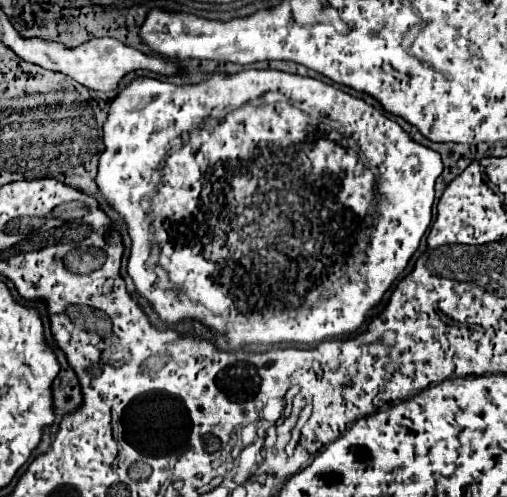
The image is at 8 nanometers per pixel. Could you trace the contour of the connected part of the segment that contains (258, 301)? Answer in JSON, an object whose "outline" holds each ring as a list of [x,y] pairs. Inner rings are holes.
{"outline":[[[245,69],[245,71],[239,71],[239,73],[223,73],[223,71],[213,71],[213,73],[205,73],[205,77],[203,77],[203,81],[199,81],[199,83],[185,83],[185,85],[175,85],[175,83],[169,83],[169,81],[163,81],[163,79],[153,79],[153,77],[137,77],[137,79],[133,79],[133,81],[131,81],[131,83],[127,83],[127,85],[123,85],[123,89],[121,89],[121,91],[119,91],[119,95],[117,95],[117,97],[115,97],[115,99],[113,99],[113,101],[111,101],[111,105],[109,105],[109,115],[107,115],[107,121],[105,121],[105,123],[103,123],[103,145],[105,145],[105,149],[103,149],[103,153],[101,153],[101,155],[99,155],[99,165],[97,165],[97,175],[95,175],[95,183],[97,183],[97,187],[99,187],[99,191],[101,191],[101,195],[103,195],[103,199],[105,199],[105,201],[107,201],[107,203],[109,203],[109,205],[111,205],[111,207],[113,207],[113,209],[115,209],[115,211],[117,211],[117,213],[118,213],[118,214],[119,214],[119,216],[120,216],[120,217],[121,217],[121,219],[122,219],[122,221],[123,221],[123,223],[124,223],[124,225],[125,225],[125,226],[126,226],[126,228],[127,228],[127,233],[129,233],[129,237],[131,237],[131,254],[130,254],[130,256],[129,256],[129,259],[128,259],[128,265],[127,265],[127,271],[128,271],[128,274],[129,274],[129,276],[130,276],[130,277],[131,277],[131,279],[133,279],[133,283],[135,283],[135,285],[137,285],[137,293],[139,293],[139,295],[141,295],[141,297],[145,297],[145,299],[147,299],[147,301],[149,301],[149,303],[151,303],[151,307],[153,307],[153,309],[155,309],[155,313],[157,313],[157,315],[159,315],[159,319],[161,319],[161,320],[162,320],[162,321],[163,321],[163,322],[167,322],[167,323],[171,323],[171,324],[178,324],[178,323],[179,323],[179,322],[181,322],[181,321],[187,321],[187,320],[199,320],[199,322],[201,322],[201,323],[202,323],[202,324],[204,324],[204,325],[206,325],[206,326],[209,326],[209,327],[210,327],[210,328],[211,328],[211,329],[213,329],[213,331],[215,331],[215,333],[217,333],[217,335],[219,335],[219,331],[223,331],[223,337],[225,337],[225,341],[227,341],[227,343],[229,343],[229,347],[231,347],[231,349],[239,349],[239,347],[247,347],[247,345],[277,345],[277,343],[303,343],[303,345],[313,345],[313,343],[321,343],[321,341],[325,341],[325,339],[331,339],[331,337],[341,337],[341,335],[351,335],[351,333],[357,333],[357,331],[359,331],[359,327],[361,327],[361,325],[363,325],[363,323],[365,323],[365,319],[367,319],[367,313],[369,313],[369,311],[371,311],[371,309],[375,309],[375,307],[377,307],[377,305],[379,305],[379,303],[381,303],[381,299],[383,299],[383,295],[385,295],[385,291],[387,291],[387,289],[389,289],[389,287],[391,287],[391,285],[393,285],[393,281],[395,281],[395,279],[397,279],[397,277],[399,277],[399,273],[401,273],[401,271],[405,271],[405,267],[407,267],[407,263],[409,263],[409,259],[411,259],[411,257],[413,257],[413,253],[415,253],[415,251],[417,251],[417,247],[419,247],[419,245],[421,245],[421,239],[423,239],[423,235],[425,235],[425,233],[427,233],[427,229],[429,229],[429,225],[431,225],[431,207],[433,207],[433,187],[435,187],[435,181],[437,181],[437,177],[439,177],[439,175],[441,175],[441,173],[443,173],[443,161],[441,161],[441,155],[439,155],[439,153],[437,153],[437,151],[433,151],[433,149],[429,149],[429,147],[425,147],[425,145],[421,145],[421,143],[415,143],[415,141],[413,141],[413,139],[411,139],[411,137],[409,137],[409,135],[407,135],[407,133],[405,133],[405,131],[403,131],[403,129],[401,129],[401,125],[399,125],[399,123],[397,123],[397,121],[395,121],[395,119],[389,119],[389,117],[387,117],[387,115],[385,115],[385,113],[383,113],[383,111],[381,111],[381,109],[377,109],[377,107],[375,107],[375,105],[371,105],[371,103],[367,103],[367,101],[365,101],[365,99],[361,99],[361,97],[353,97],[353,95],[349,95],[349,93],[345,93],[345,91],[341,91],[341,89],[337,89],[337,87],[335,87],[335,85],[329,85],[329,83],[325,83],[325,81],[321,81],[321,79],[313,79],[313,77],[301,77],[301,75],[287,75],[287,73],[285,73],[285,71],[277,71],[277,69]],[[267,91],[281,91],[281,93],[283,93],[283,95],[285,95],[285,97],[283,97],[283,99],[291,99],[291,101],[293,101],[293,103],[291,103],[291,101],[279,101],[279,103],[263,103],[263,105],[261,105],[261,103],[259,103],[259,101],[255,101],[255,99],[259,99],[259,97],[261,97],[261,95],[263,95],[263,93],[267,93]],[[213,109],[229,109],[229,111],[231,111],[231,109],[233,109],[233,111],[231,111],[231,113],[227,113],[227,115],[225,115],[225,119],[215,119],[215,117],[213,117],[213,115],[211,115],[211,111],[213,111]],[[323,120],[324,120],[324,121],[327,121],[327,122],[328,122],[328,121],[329,121],[329,122],[330,122],[330,121],[331,121],[331,129],[323,129]],[[183,131],[191,131],[191,133],[189,133],[189,137],[187,137],[187,141],[185,141],[185,143],[183,143]],[[339,131],[341,131],[341,133],[343,133],[343,135],[347,135],[347,137],[351,137],[351,139],[353,139],[353,141],[357,141],[357,145],[359,145],[359,147],[361,147],[361,151],[363,151],[363,155],[365,155],[365,157],[367,157],[367,163],[369,163],[369,165],[373,165],[373,167],[375,167],[375,169],[377,169],[377,185],[375,185],[375,175],[373,175],[373,171],[371,171],[371,169],[369,169],[369,167],[367,167],[367,165],[365,165],[365,163],[363,163],[363,161],[361,161],[361,159],[359,159],[359,153],[357,153],[357,151],[355,151],[355,149],[353,149],[353,147],[351,147],[351,143],[349,143],[349,139],[347,139],[347,137],[343,137],[343,135],[341,135],[341,133],[339,133]],[[179,143],[183,143],[183,147],[181,147],[181,149],[179,149],[179,151],[175,151],[175,153],[171,153],[171,155],[169,155],[169,157],[167,157],[167,159],[165,159],[165,163],[163,163],[163,167],[161,167],[161,183],[159,183],[159,187],[157,187],[157,193],[155,193],[155,195],[153,195],[153,197],[151,197],[151,203],[149,203],[149,212],[147,212],[147,211],[145,211],[145,210],[144,210],[144,209],[143,209],[143,208],[142,208],[142,207],[141,207],[141,199],[139,199],[139,198],[137,198],[137,189],[146,189],[146,184],[148,184],[148,183],[149,183],[149,181],[151,181],[151,175],[153,175],[153,171],[155,171],[155,167],[159,167],[159,159],[163,159],[163,155],[167,155],[167,151],[173,151],[173,147],[179,147]],[[315,179],[319,179],[319,183],[323,183],[323,187],[327,187],[327,211],[335,211],[335,219],[339,219],[339,223],[343,223],[343,227],[335,227],[335,243],[327,243],[327,229],[323,229],[323,207],[321,207],[321,205],[323,205],[323,203],[325,203],[325,195],[315,195]],[[151,243],[153,243],[153,253],[157,253],[157,261],[155,261],[155,269],[161,269],[161,271],[163,271],[163,275],[165,275],[165,279],[167,279],[167,281],[169,281],[169,285],[171,285],[171,287],[169,287],[169,291],[165,291],[165,289],[163,289],[163,287],[161,287],[161,285],[159,285],[159,277],[157,277],[157,271],[155,271],[155,269],[147,269],[147,267],[145,267],[145,259],[147,259],[147,257],[149,257],[149,253],[151,253],[151,249],[149,249],[149,247],[151,247]]]}

